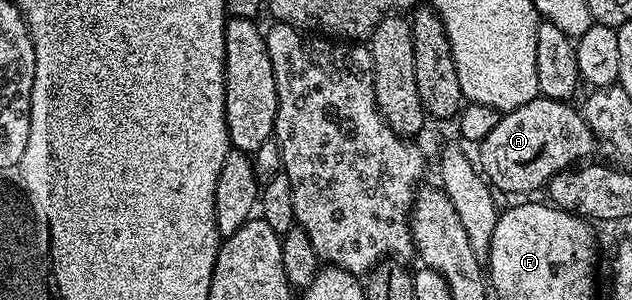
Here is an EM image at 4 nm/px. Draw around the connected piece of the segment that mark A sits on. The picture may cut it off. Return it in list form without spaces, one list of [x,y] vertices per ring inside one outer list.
[[[538,97],[527,101],[527,105],[519,105],[519,109],[504,112],[499,125],[495,125],[495,129],[491,129],[491,133],[487,133],[487,137],[479,144],[479,150],[481,150],[480,174],[498,192],[501,190],[506,191],[509,195],[517,195],[513,197],[525,197],[528,196],[525,195],[528,191],[537,191],[540,187],[542,190],[553,175],[557,175],[561,171],[568,171],[574,165],[588,160],[590,158],[588,155],[592,153],[593,146],[595,146],[593,131],[587,125],[584,114],[578,108],[576,111],[572,107],[573,105],[572,102],[564,99]]]

